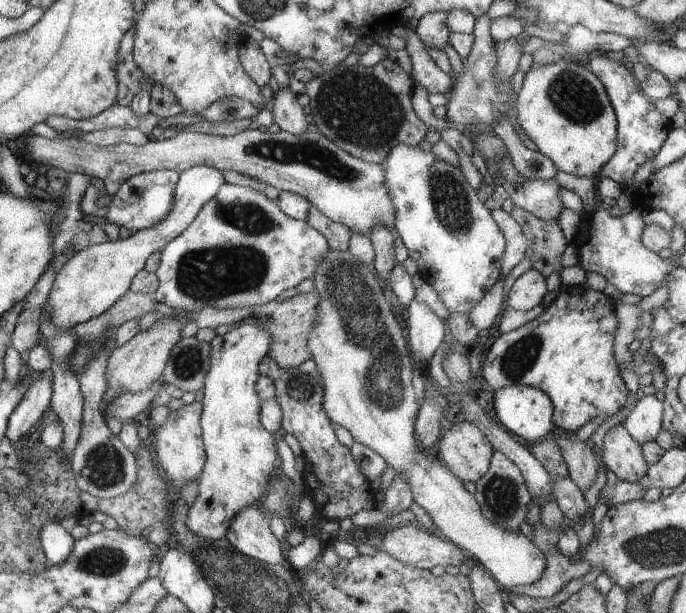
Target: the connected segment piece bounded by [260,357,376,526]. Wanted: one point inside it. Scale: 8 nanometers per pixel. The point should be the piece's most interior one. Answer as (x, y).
(333, 480)

